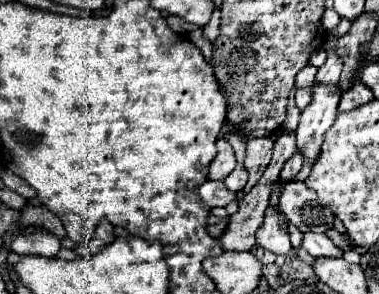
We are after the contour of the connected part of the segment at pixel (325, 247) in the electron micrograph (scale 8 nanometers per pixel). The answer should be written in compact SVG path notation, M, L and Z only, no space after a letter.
M306 232L302 246L316 258L342 258L342 250L326 234Z

